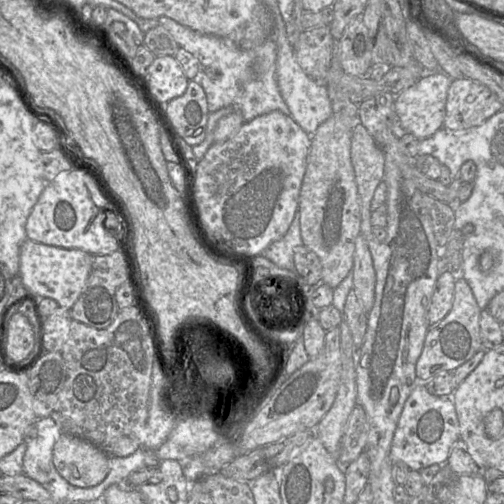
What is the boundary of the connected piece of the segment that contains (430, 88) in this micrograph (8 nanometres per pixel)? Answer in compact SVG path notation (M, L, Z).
M442 71L429 72L394 99L394 110L400 127L417 139L432 136L443 127L447 92L453 79Z

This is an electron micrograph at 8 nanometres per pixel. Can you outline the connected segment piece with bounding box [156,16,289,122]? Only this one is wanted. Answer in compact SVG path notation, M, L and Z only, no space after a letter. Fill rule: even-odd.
M161 16L156 20L159 25L171 34L178 46L193 54L203 67L200 67L199 73L192 81L196 81L203 88L210 113L216 112L223 107L235 107L236 110L240 111L245 122L272 111L279 111L289 115L275 78L277 46L274 39L267 38L260 46L252 49L240 49L224 39L193 31L168 17Z

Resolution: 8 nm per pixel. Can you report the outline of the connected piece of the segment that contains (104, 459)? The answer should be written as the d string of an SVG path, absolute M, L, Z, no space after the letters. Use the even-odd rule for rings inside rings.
M61 434L53 447L53 464L71 485L89 488L99 485L109 473L109 455L83 438Z

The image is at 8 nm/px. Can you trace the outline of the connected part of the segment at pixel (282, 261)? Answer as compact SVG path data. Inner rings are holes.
M297 211L287 233L278 241L272 243L261 255L280 268L295 271L294 253L298 246L303 245L300 232L300 219Z

